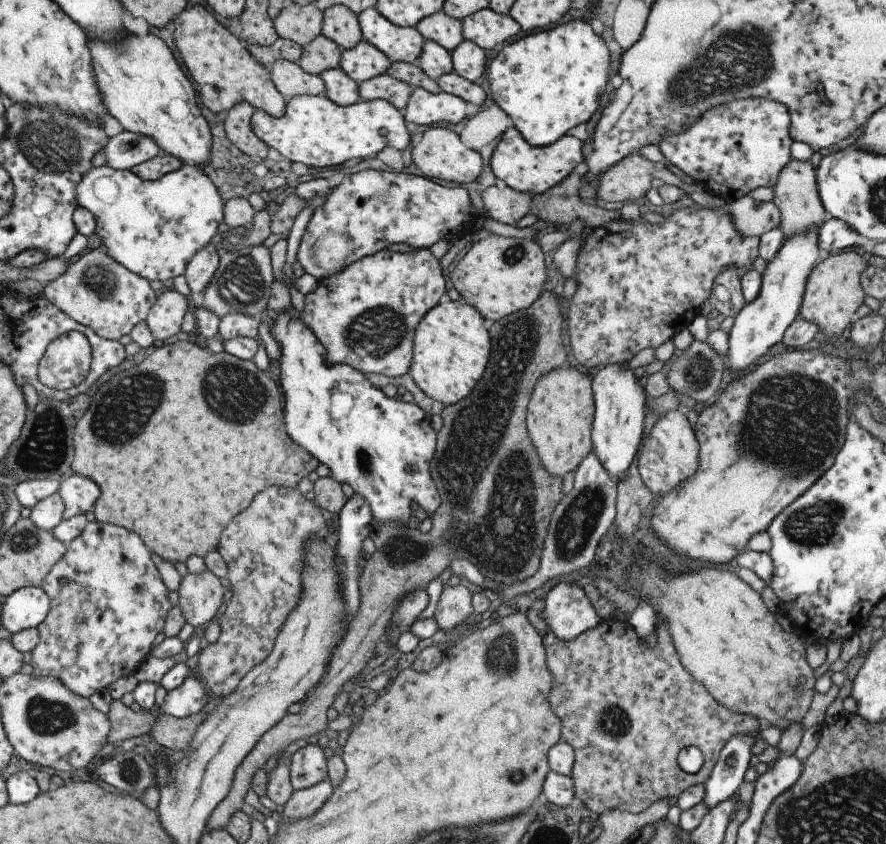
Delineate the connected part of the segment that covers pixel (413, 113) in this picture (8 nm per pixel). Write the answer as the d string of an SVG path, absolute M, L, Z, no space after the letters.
M416 87L412 89L402 113L405 122L420 126L432 126L440 122L458 124L466 118L466 102L450 93L438 91L434 94Z

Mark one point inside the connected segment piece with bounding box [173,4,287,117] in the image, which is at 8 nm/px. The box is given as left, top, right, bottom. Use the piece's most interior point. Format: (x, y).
(225, 72)

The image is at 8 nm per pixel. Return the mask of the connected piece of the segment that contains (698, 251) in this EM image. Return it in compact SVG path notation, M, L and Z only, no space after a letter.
M694 203L674 212L662 226L610 220L593 229L592 236L579 251L577 270L573 274L578 276L578 291L565 310L572 336L570 349L579 365L592 368L608 363L624 363L643 348L658 348L690 326L702 303L711 295L715 278L727 266L744 268L756 260L761 236L741 236L733 227L726 208L727 205L710 210Z

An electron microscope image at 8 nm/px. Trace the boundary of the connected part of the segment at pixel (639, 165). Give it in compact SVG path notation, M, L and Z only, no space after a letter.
M638 152L624 157L598 178L596 200L597 197L600 197L606 202L624 202L624 200L627 202L636 202L638 198L642 198L651 189L652 180L656 176L654 172L658 170L658 166L660 164L655 164L654 161L650 161Z

